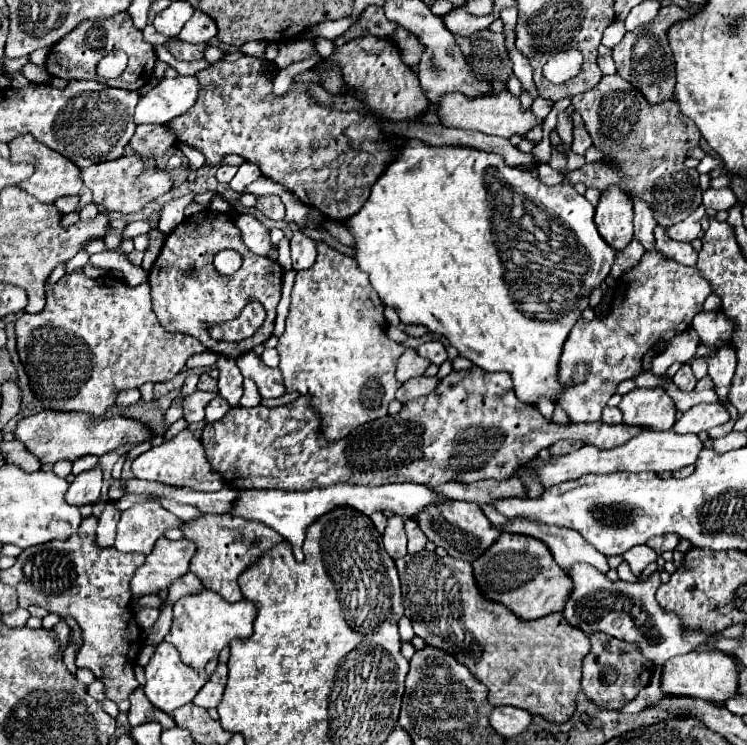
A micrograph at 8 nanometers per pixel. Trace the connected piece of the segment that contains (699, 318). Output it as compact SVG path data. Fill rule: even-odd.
M701 311L695 315L691 325L703 345L723 347L731 339L731 321L727 321L721 311Z

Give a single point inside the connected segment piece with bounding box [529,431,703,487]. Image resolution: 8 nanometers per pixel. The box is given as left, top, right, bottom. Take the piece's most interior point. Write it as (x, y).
(656, 451)

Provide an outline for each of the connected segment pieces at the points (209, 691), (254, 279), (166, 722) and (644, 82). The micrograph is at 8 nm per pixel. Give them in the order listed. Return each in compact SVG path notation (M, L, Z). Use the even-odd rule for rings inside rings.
M207 681L199 689L199 693L195 695L193 703L199 705L199 707L205 707L205 709L211 709L211 707L217 707L219 705L221 697L223 697L223 687L217 685L217 683L213 683L213 681Z
M205 209L205 211L199 211L191 217L187 217L185 221L181 221L173 229L173 233L167 235L163 249L149 271L153 311L159 319L159 323L167 331L193 335L209 351L237 359L239 355L251 351L259 343L265 343L273 335L275 309L281 299L281 275L283 275L283 269L277 261L249 253L249 249L241 241L241 231L235 225L235 219L231 215ZM221 249L235 249L243 255L241 269L231 277L221 275L213 265L213 257ZM251 299L261 301L267 311L267 319L257 329L255 335L251 335L249 339L243 339L243 341L235 341L235 343L215 341L209 337L209 333L207 333L209 325L235 319L239 315L239 311L245 307L245 303Z
M137 687L137 689L131 693L131 707L129 707L129 713L127 713L127 715L129 715L131 727L141 725L141 723L149 723L149 721L161 723L163 729L173 729L173 727L175 727L173 717L167 715L167 713L163 713L163 711L159 711L159 709L155 709L155 707L147 701L147 697L145 697L145 693L143 693L141 687Z
M677 5L661 7L661 11L651 23L627 31L625 37L613 47L617 73L623 79L631 81L651 103L673 99L673 61L671 61L671 49L667 45L667 29L673 25L673 21L679 21L683 17L689 17L689 13Z

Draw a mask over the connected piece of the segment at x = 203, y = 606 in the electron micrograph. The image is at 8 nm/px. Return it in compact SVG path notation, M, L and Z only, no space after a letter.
M201 591L199 595L189 595L173 605L173 627L165 641L177 647L183 663L201 671L205 665L219 655L233 639L249 639L253 635L255 605L251 601L229 603L213 591Z

